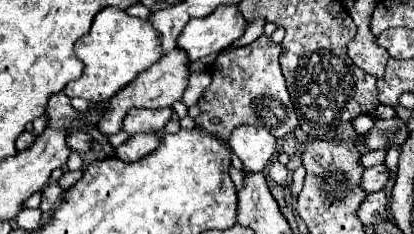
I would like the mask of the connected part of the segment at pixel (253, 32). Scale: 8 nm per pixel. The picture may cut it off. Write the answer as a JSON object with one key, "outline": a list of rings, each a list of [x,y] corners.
{"outline":[[[257,18],[254,22],[251,22],[247,25],[247,28],[243,34],[243,36],[235,41],[231,48],[242,47],[252,43],[258,37],[260,37],[264,33],[264,27],[266,22],[261,18]]]}

